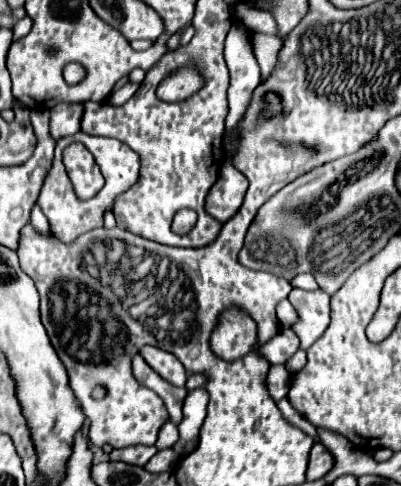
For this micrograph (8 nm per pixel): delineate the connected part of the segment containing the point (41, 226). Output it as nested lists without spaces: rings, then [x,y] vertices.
[[[38,206],[32,208],[30,222],[32,222],[32,226],[34,226],[38,232],[42,232],[42,234],[48,234],[48,232],[50,232],[50,230],[48,230],[48,220],[46,220],[46,216],[42,214],[42,210],[40,210]]]

